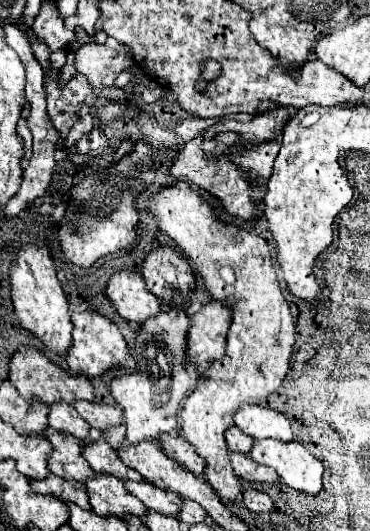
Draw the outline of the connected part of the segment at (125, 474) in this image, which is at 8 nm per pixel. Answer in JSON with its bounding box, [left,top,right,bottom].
[84,439,144,481]

